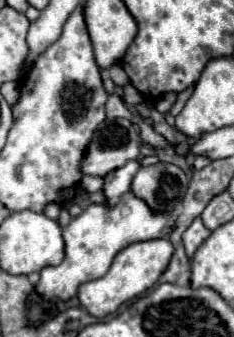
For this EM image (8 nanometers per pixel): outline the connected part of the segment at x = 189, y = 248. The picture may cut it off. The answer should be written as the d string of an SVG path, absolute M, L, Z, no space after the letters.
M197 217L189 229L183 233L183 245L185 245L185 251L187 251L187 257L193 257L195 249L209 237L209 229L203 225L203 221Z

